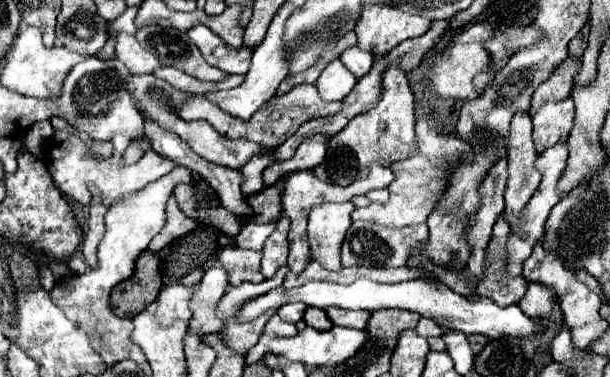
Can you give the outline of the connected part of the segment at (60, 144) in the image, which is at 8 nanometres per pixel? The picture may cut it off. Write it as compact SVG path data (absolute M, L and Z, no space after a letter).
M59 130L59 132L53 134L53 142L55 142L55 148L53 148L53 156L55 156L55 158L51 158L51 162L47 162L47 168L49 168L49 172L51 172L53 180L55 180L55 184L59 186L59 190L61 190L65 196L69 196L69 198L73 198L73 200L77 200L77 202L81 202L81 204L89 204L89 202L93 200L93 194L91 194L91 190L87 188L89 184L95 184L97 190L99 190L99 194L101 194L103 204L105 204L105 206L111 206L117 198L121 198L121 196L125 196L125 194L129 194L129 192L141 190L145 184L159 180L163 174L171 172L171 170L177 166L177 164L173 164L171 160L165 160L163 156L157 156L153 150L147 150L145 156L143 156L139 162L135 162L135 164L129 166L129 164L122 161L122 154L130 144L130 140L127 136L122 134L112 139L114 146L113 155L103 161L89 158L89 156L87 156L87 146L85 146L75 134L69 134L69 132L61 132L61 130Z

